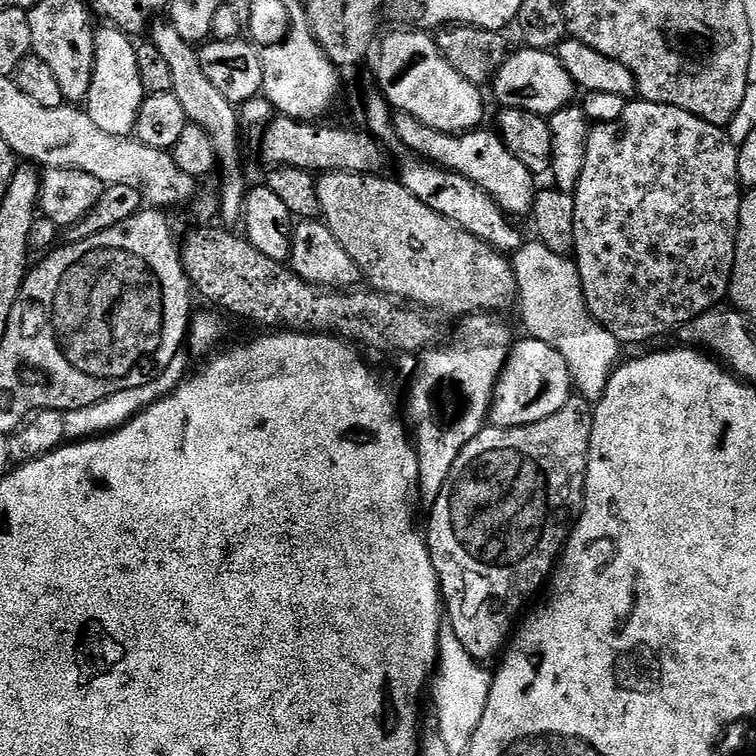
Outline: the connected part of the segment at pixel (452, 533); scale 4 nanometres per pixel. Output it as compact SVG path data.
M572 398L558 413L532 425L484 427L458 454L442 494L430 506L426 543L440 583L442 608L447 623L458 634L458 642L475 660L488 662L491 656L501 655L518 617L525 611L524 603L545 587L572 535L584 507L593 411L591 403Z

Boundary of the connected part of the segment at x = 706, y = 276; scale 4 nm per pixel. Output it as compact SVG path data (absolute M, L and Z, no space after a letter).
M652 98L637 99L637 104L634 102L627 105L627 109L620 120L609 123L597 123L595 127L589 131L588 146L586 148L586 166L582 170L582 178L578 182L575 190L576 205L574 206L574 261L577 266L578 274L581 276L581 286L585 294L585 302L588 303L590 314L619 341L621 345L626 344L644 344L647 340L656 340L659 336L664 336L667 332L675 333L677 330L684 327L686 322L690 322L694 318L698 318L703 312L708 312L721 303L720 300L729 295L730 285L732 283L732 267L734 266L734 258L736 257L736 239L738 238L738 230L740 229L740 201L742 199L742 185L740 175L738 174L738 158L740 153L735 142L728 136L727 131L723 127L711 124L698 118L694 114L690 114L686 110L682 110L678 106L670 106L662 104Z

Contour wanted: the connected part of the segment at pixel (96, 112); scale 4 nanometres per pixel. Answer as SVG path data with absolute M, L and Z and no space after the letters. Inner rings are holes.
M104 26L96 35L96 65L93 82L86 99L88 117L106 134L131 137L137 131L140 109L146 99L146 89L140 76L138 50L127 32Z

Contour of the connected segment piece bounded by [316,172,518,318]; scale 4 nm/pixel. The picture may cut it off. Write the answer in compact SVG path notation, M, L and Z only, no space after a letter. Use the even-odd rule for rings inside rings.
M326 172L316 181L320 214L325 224L342 242L342 250L354 258L360 275L369 280L371 287L385 296L400 302L419 306L429 313L441 312L444 316L463 318L473 314L500 314L503 308L517 303L516 274L513 261L505 253L492 248L484 240L448 221L442 214L410 194L399 179L383 180L380 174L355 172Z

